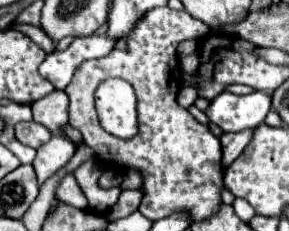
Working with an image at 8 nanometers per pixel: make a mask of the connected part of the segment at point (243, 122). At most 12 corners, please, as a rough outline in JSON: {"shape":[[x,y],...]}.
{"shape":[[224,92],[206,116],[224,132],[262,124],[270,96]]}

